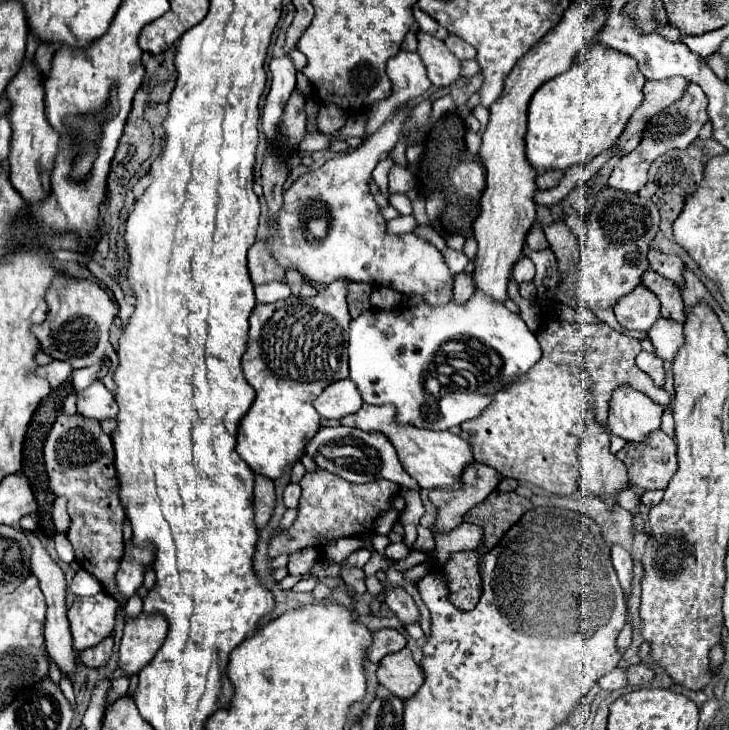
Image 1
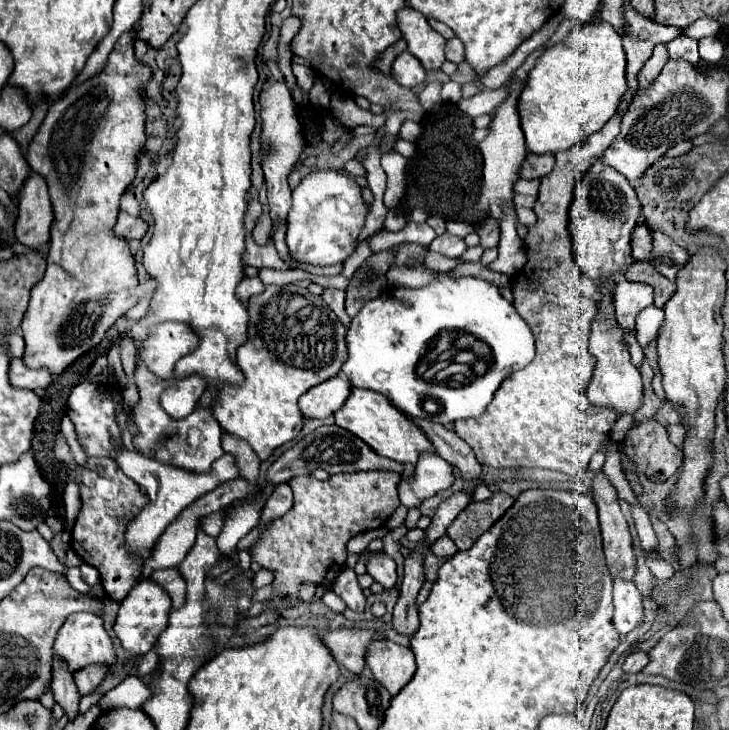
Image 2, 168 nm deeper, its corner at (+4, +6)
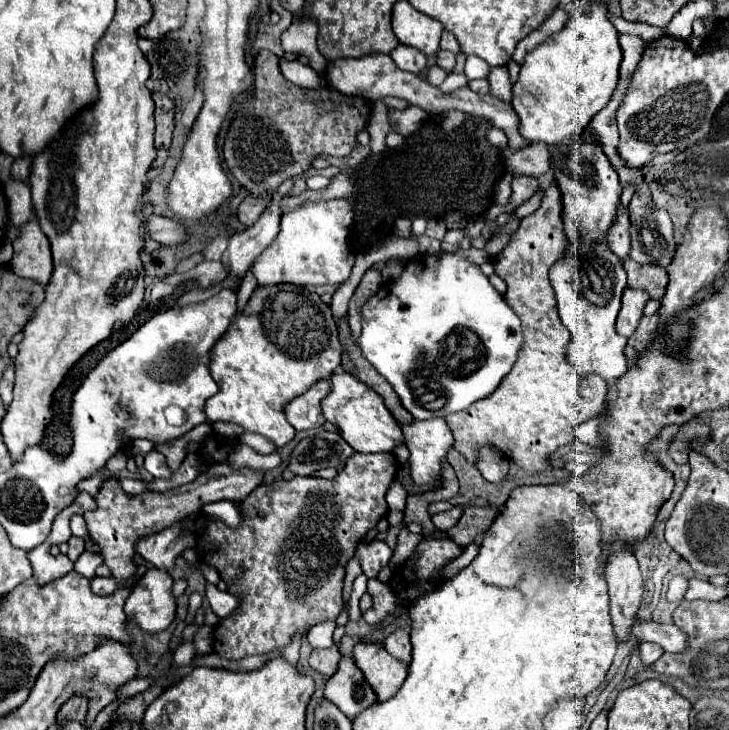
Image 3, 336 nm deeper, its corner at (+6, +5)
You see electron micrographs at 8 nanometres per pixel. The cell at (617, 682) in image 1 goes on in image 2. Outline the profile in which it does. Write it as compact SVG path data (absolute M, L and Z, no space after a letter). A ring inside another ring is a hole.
M635 651L635 653L631 653L631 655L625 659L623 671L625 671L625 673L637 673L637 671L641 671L647 663L649 663L649 653L645 653L645 651Z

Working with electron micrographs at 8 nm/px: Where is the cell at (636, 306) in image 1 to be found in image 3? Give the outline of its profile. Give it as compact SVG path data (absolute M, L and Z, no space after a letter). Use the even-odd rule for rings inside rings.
M625 288L623 290L623 300L621 300L621 310L617 316L617 332L621 336L631 336L643 316L643 308L649 300L649 294L645 290L635 290L635 288Z

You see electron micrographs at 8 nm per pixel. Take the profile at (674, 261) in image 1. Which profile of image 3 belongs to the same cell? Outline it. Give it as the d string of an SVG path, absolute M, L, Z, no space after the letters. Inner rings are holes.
M619 208L619 214L617 214L617 220L615 224L611 226L609 234L607 234L607 244L609 248L613 250L613 254L617 254L619 258L625 258L629 256L629 250L631 250L631 234L629 234L629 214L627 214L627 208Z

